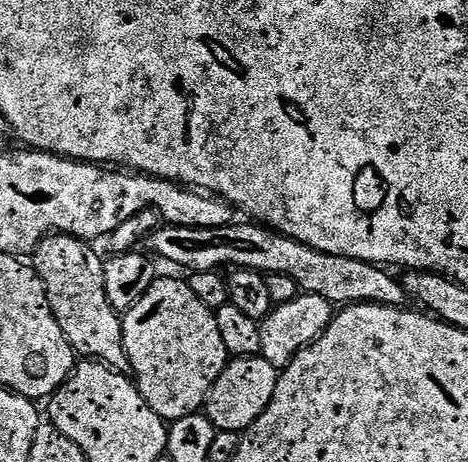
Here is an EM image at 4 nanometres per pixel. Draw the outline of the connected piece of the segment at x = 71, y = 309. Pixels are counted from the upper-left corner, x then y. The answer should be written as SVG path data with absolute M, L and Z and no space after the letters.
M57 234L49 238L43 248L44 260L38 266L38 274L48 288L52 311L72 348L89 360L99 361L113 369L124 369L130 363L124 340L125 324L110 305L110 297L106 293L105 260L100 260L99 253L92 247L95 246L73 235Z

